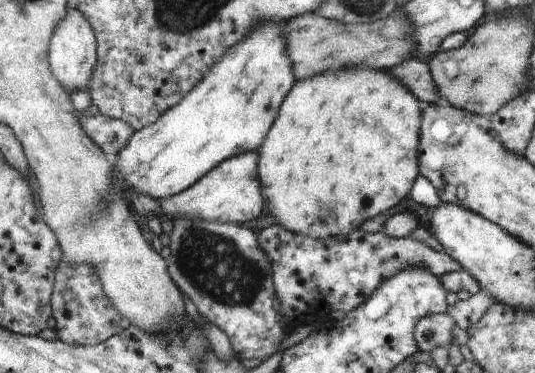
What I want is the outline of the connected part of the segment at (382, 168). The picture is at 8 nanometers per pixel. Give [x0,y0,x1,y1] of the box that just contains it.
[258,66,424,239]

